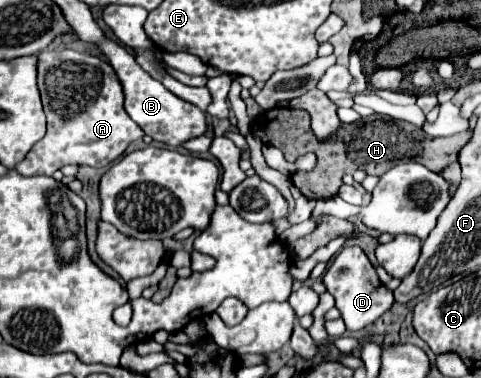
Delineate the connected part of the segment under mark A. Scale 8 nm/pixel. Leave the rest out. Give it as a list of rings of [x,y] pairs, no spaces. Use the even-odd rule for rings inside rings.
[[[72,49],[40,53],[38,89],[48,117],[48,131],[16,167],[22,175],[52,176],[62,165],[70,163],[106,167],[116,161],[132,141],[144,137],[144,131],[124,111],[124,93],[118,75],[108,61],[96,55]]]

